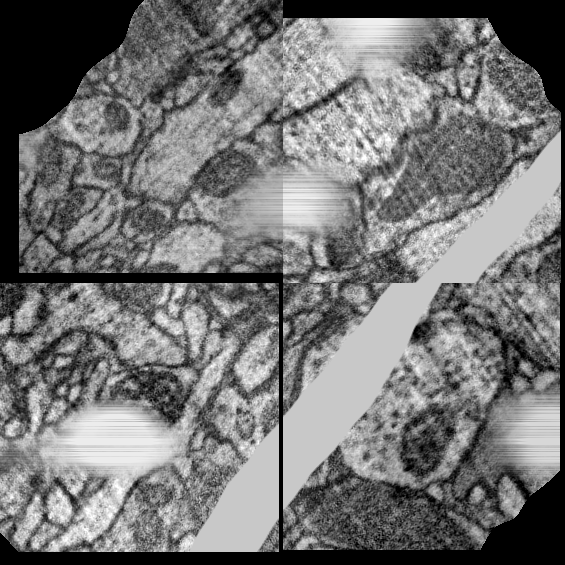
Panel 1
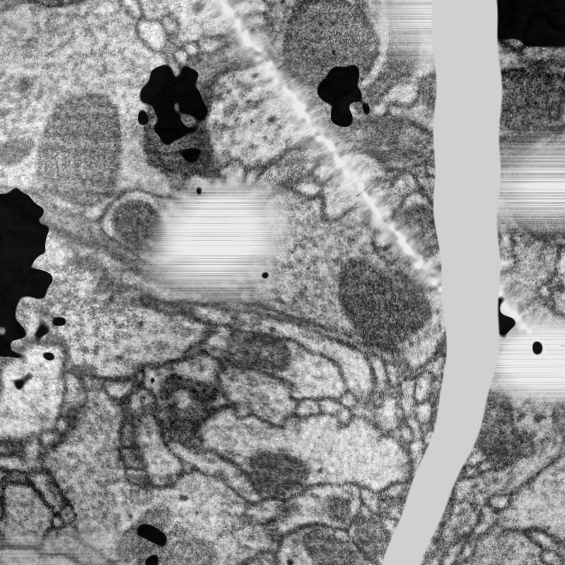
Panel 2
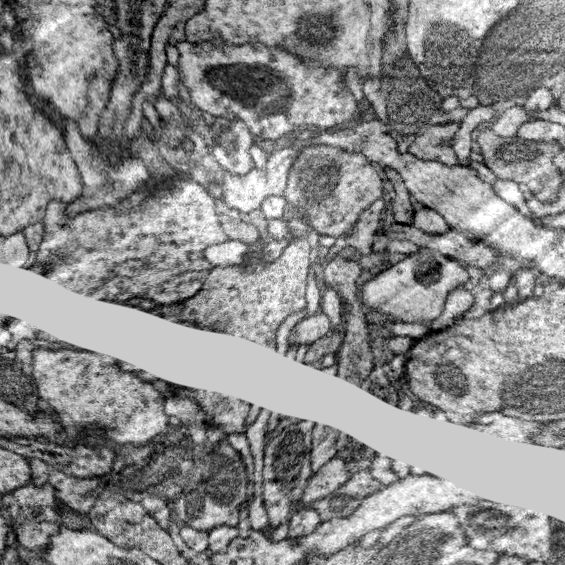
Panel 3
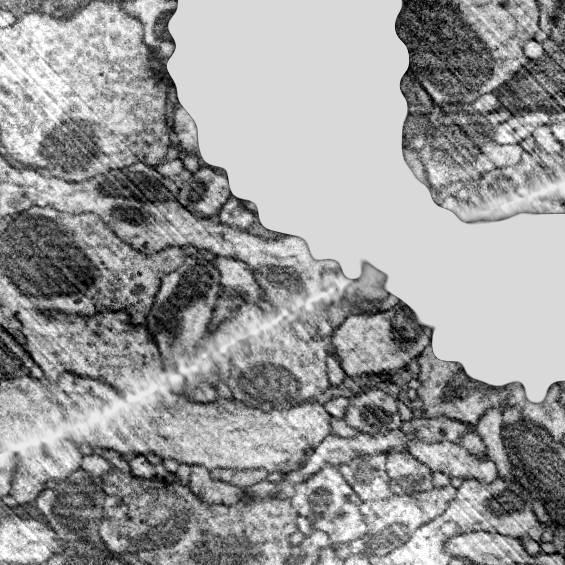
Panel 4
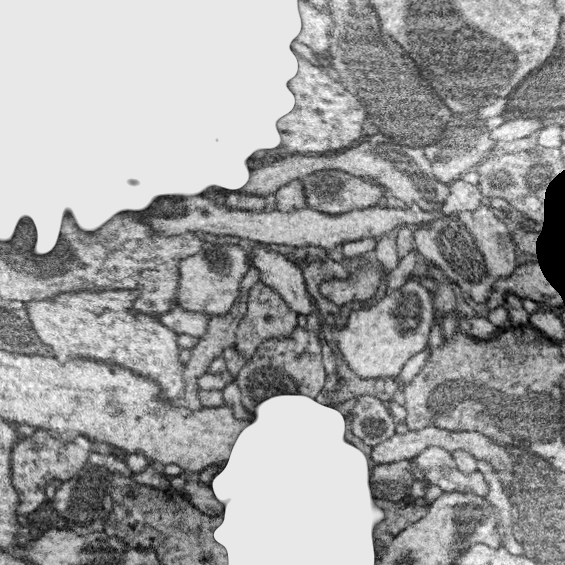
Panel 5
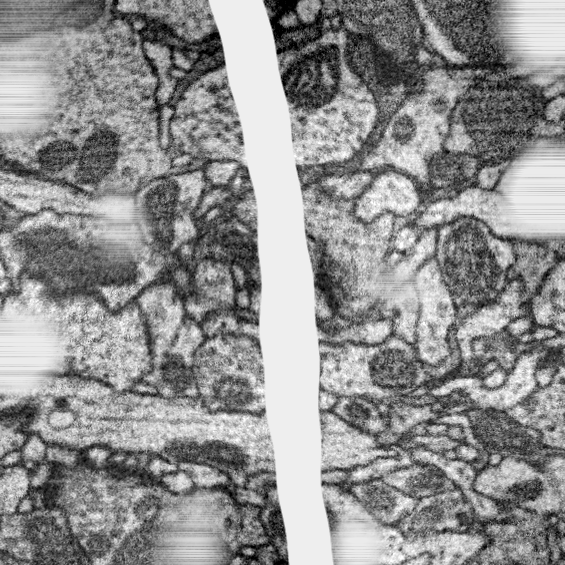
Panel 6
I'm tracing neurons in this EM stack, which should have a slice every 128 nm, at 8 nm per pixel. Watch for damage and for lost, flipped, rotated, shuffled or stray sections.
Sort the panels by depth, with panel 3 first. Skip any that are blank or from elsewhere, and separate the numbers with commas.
3, 5, 4, 1, 6, 2

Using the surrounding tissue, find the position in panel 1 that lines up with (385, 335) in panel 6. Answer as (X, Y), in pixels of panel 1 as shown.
(165, 289)

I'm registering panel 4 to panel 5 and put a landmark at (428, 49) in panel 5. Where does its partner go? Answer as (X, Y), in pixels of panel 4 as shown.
(413, 43)

